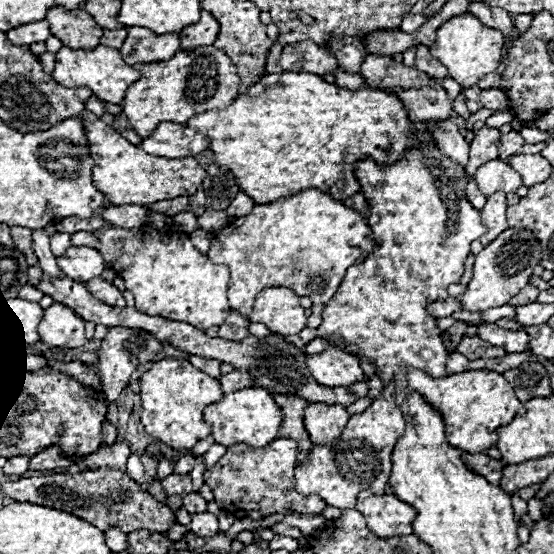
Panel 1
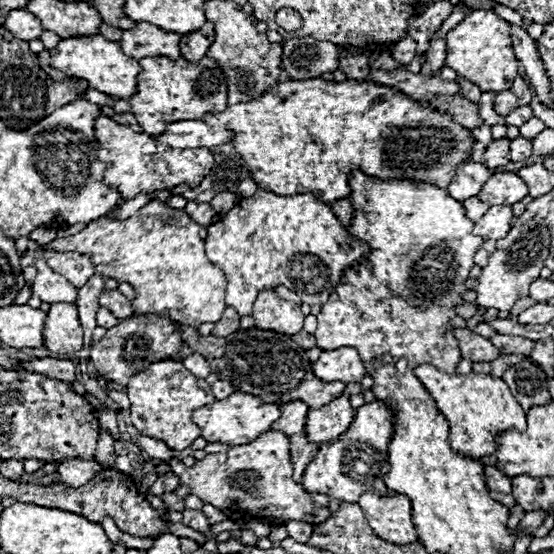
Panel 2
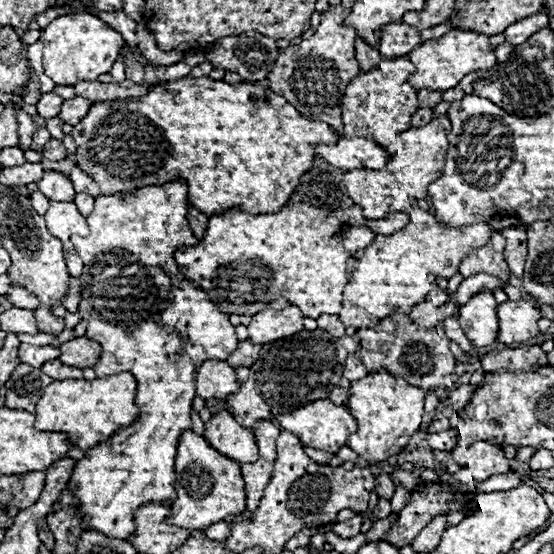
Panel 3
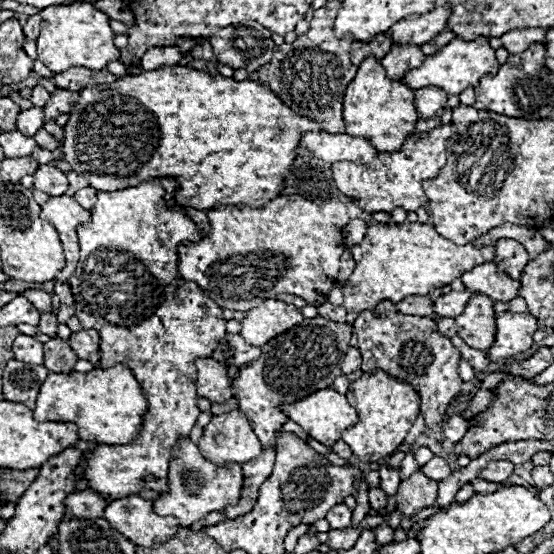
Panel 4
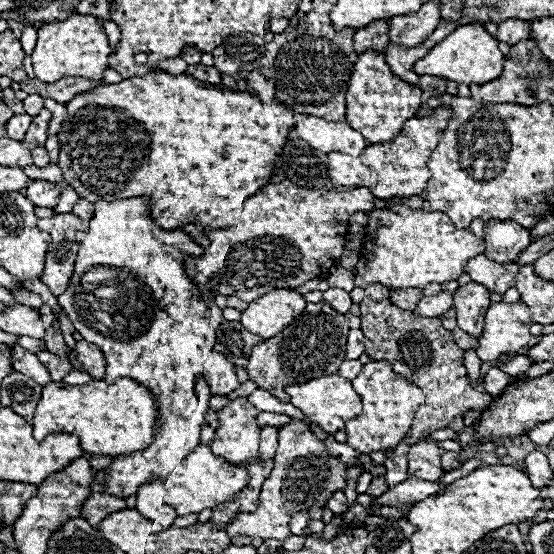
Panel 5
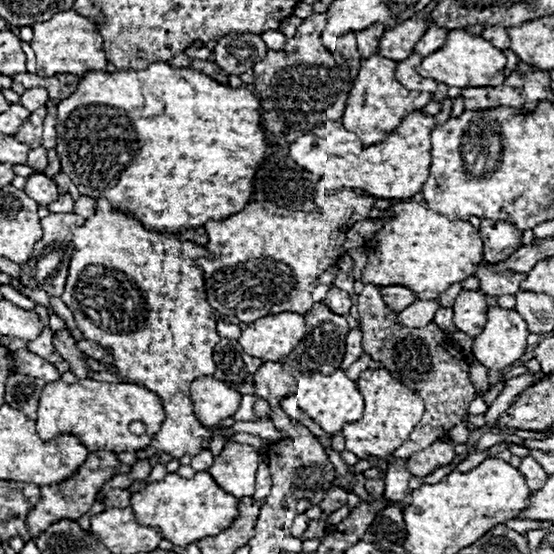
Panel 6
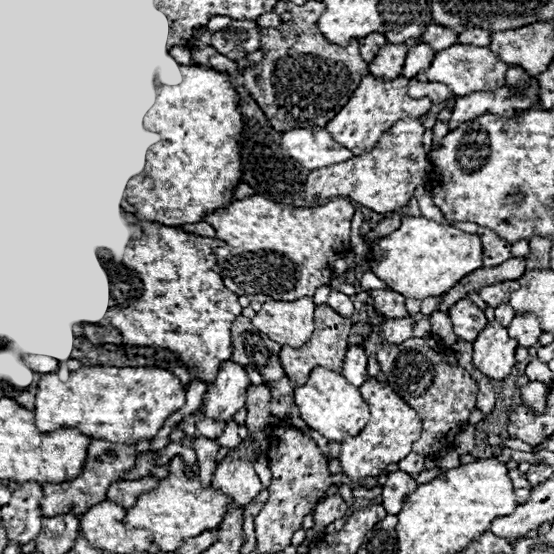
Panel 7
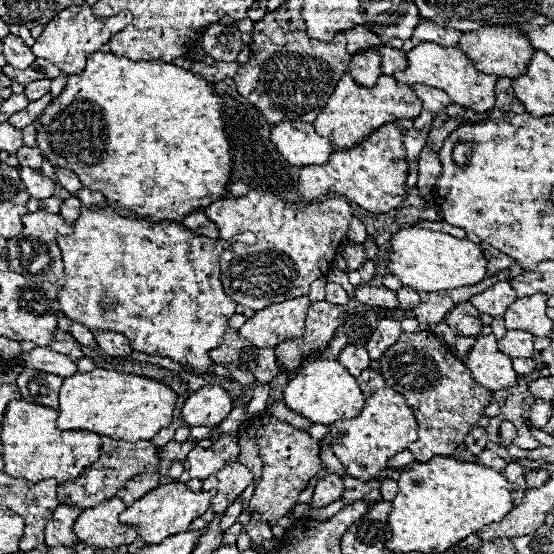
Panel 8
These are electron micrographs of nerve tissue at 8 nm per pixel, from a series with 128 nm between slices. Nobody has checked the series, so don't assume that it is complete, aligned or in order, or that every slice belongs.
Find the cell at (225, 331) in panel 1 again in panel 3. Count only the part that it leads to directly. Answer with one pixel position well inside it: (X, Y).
(330, 323)

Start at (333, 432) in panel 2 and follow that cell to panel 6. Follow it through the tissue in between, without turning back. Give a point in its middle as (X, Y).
(236, 470)

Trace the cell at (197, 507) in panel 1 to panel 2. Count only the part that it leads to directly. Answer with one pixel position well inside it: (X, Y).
(173, 503)

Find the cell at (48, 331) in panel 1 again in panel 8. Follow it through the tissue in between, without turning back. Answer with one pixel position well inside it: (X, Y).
(465, 321)

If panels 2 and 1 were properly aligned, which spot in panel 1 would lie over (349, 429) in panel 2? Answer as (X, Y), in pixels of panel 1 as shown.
(346, 434)

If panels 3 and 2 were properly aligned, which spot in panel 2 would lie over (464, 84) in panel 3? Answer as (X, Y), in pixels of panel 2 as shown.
(86, 88)

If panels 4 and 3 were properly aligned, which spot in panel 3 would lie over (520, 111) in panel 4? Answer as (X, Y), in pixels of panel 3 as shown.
(518, 103)

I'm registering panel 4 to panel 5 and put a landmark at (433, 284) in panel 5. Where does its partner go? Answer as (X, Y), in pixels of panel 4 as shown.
(431, 296)

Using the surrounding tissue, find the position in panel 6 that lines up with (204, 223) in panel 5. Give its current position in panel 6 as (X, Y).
(205, 221)

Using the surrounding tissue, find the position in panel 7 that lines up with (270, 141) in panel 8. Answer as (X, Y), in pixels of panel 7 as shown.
(271, 146)

